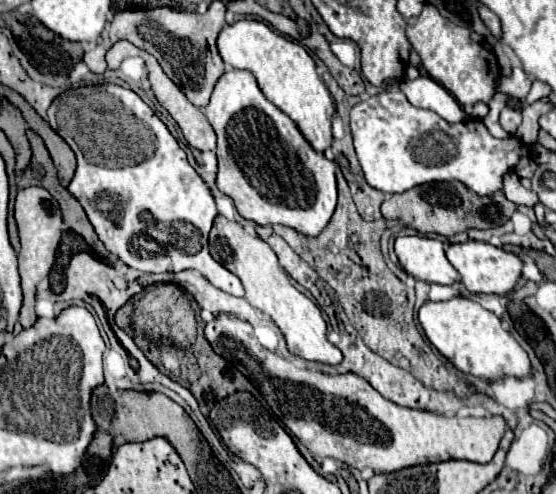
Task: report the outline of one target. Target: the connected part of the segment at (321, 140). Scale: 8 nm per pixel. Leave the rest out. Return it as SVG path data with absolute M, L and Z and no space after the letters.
M242 18L222 28L218 34L218 52L228 68L250 70L256 76L264 96L298 124L316 152L324 152L332 144L332 96L316 74L316 64L302 44L274 32L260 20Z

